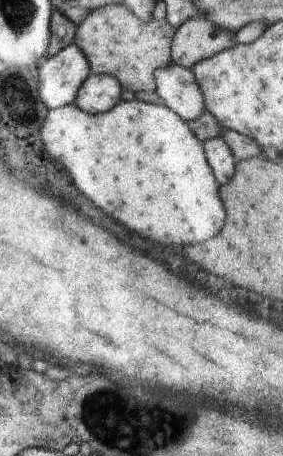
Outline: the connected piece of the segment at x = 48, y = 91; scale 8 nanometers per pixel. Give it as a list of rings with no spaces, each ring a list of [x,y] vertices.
[[[75,43],[44,58],[38,68],[40,99],[48,110],[74,104],[80,86],[91,73],[88,60]]]

